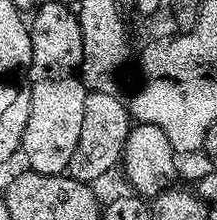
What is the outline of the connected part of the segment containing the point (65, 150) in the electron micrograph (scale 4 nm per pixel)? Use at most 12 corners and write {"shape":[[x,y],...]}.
{"shape":[[76,79],[31,86],[19,152],[42,175],[67,170],[90,92]]}

